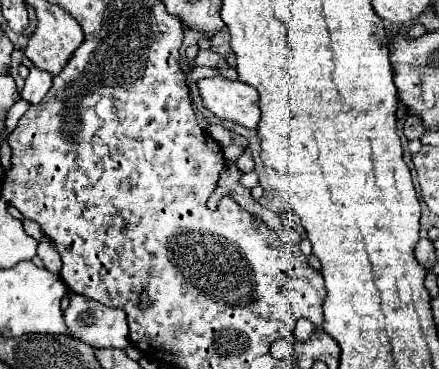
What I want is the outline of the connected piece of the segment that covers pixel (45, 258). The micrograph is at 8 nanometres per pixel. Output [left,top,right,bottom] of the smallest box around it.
[37,237,61,273]

